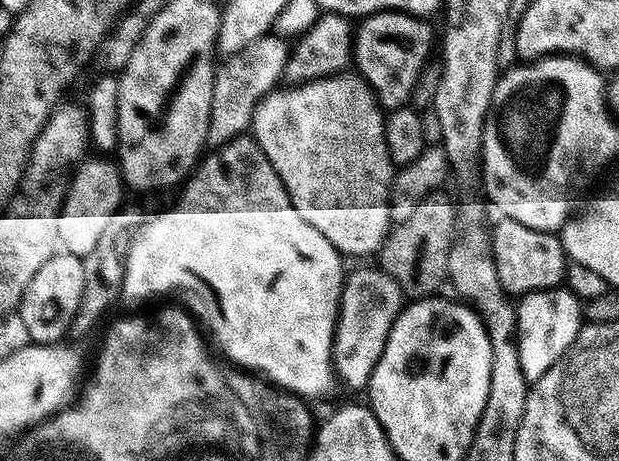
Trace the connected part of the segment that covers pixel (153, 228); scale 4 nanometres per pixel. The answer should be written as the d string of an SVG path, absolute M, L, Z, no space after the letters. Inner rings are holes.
M240 135L211 152L214 153L210 157L207 155L195 167L189 179L185 181L178 205L175 208L168 209L167 212L160 213L155 220L153 217L138 239L135 240L133 246L130 247L130 253L126 259L126 269L124 270L121 299L127 300L130 304L138 304L141 300L150 300L153 296L162 296L165 292L176 291L177 288L182 292L198 292L202 287L206 287L210 292L206 292L202 296L203 317L201 316L201 319L204 324L204 319L206 319L207 325L205 324L205 327L208 332L208 327L210 327L211 333L209 332L209 335L212 340L212 335L214 335L215 341L213 340L213 343L216 348L216 343L218 343L219 349L217 348L217 351L219 353L222 351L230 359L231 365L245 369L249 373L257 374L279 389L301 398L326 396L333 390L334 384L336 385L334 362L330 359L330 355L334 349L334 328L338 324L338 300L342 296L343 257L332 246L332 242L328 242L328 238L324 238L324 234L320 234L320 230L308 226L308 222L304 222L304 218L300 218L296 206L292 206L292 202L280 182L276 170L272 170L272 162L268 162L268 158L260 150L260 146L249 135Z

